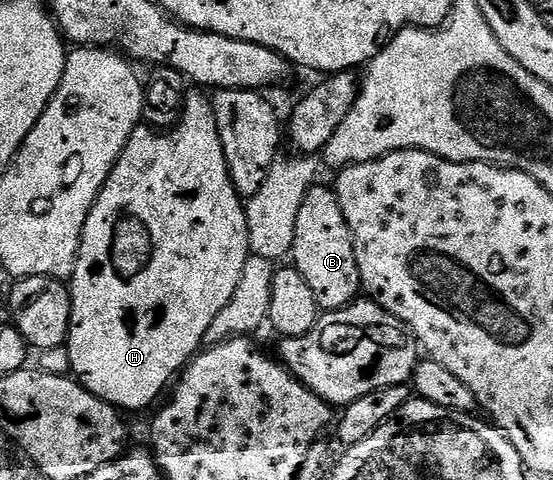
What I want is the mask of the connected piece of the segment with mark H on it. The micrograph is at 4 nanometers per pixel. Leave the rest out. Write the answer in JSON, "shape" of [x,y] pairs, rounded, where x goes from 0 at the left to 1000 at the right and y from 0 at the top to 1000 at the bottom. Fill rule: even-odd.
{"shape":[[[336,206],[333,227],[311,271],[286,271],[275,263],[246,267],[230,304],[215,321],[186,396],[175,406],[168,435],[161,440],[161,452],[150,471],[139,552],[132,565],[128,590],[123,594],[125,619],[132,635],[128,638],[121,727],[128,775],[139,798],[148,800],[157,815],[172,821],[186,838],[204,844],[213,854],[224,854],[228,860],[230,856],[248,858],[253,850],[266,848],[268,842],[282,844],[284,823],[298,806],[300,810],[307,806],[315,785],[340,760],[371,717],[374,679],[382,679],[382,671],[396,663],[396,646],[403,646],[403,638],[418,629],[418,613],[425,613],[425,596],[432,596],[439,554],[450,544],[452,531],[443,425],[436,406],[425,396],[418,379],[418,363],[410,354],[410,329],[403,321],[403,296],[396,288],[396,263],[389,254],[383,206]]]}

